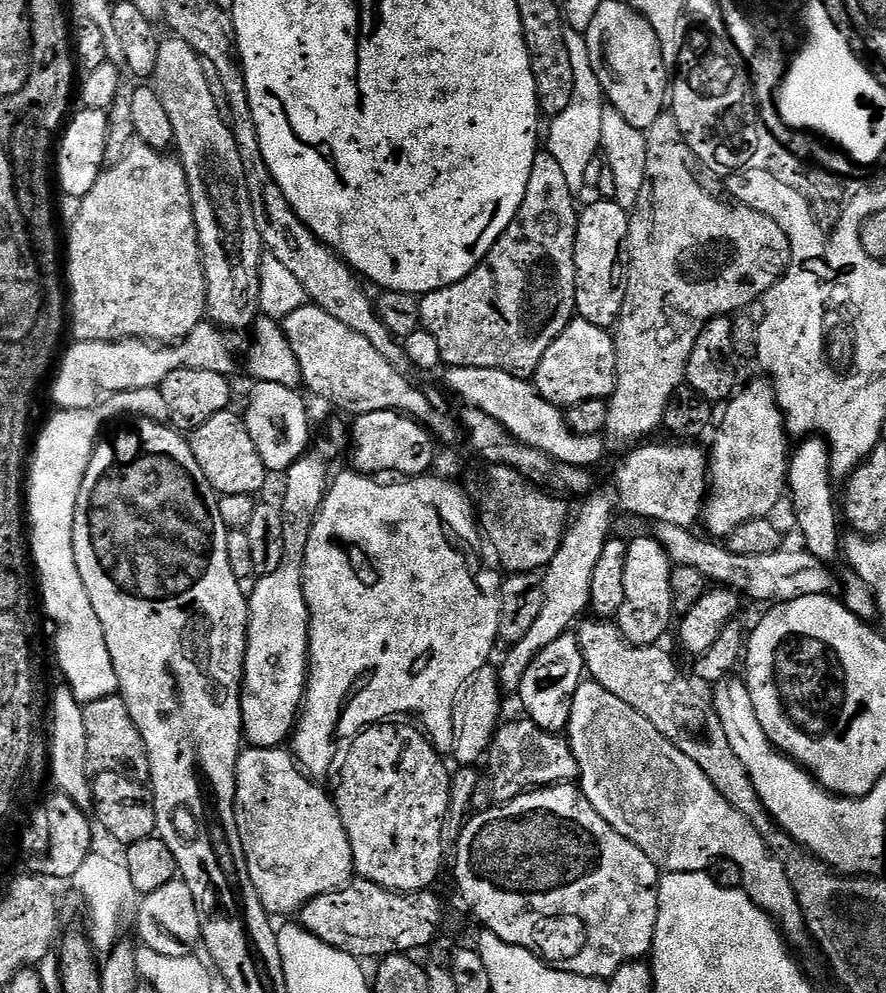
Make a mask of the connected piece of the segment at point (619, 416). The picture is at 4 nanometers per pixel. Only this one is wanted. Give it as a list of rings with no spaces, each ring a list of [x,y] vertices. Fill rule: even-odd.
[[[664,111],[654,122],[654,126],[646,129],[648,138],[646,152],[648,161],[646,170],[648,171],[647,187],[652,192],[652,213],[648,216],[648,224],[640,225],[633,223],[628,233],[628,253],[632,263],[628,269],[628,297],[624,303],[624,309],[620,315],[620,323],[614,329],[614,339],[616,342],[616,373],[618,382],[616,388],[608,400],[608,427],[606,429],[609,437],[617,436],[622,443],[627,446],[636,446],[647,441],[651,432],[661,431],[666,414],[666,406],[672,400],[672,395],[678,391],[685,383],[684,375],[686,366],[690,362],[690,354],[694,350],[694,342],[698,342],[698,334],[710,321],[719,316],[731,317],[733,314],[743,313],[752,303],[759,301],[771,288],[776,287],[780,277],[788,270],[791,262],[791,246],[786,234],[782,232],[782,226],[774,222],[774,218],[766,218],[766,214],[758,214],[758,210],[750,210],[750,206],[737,204],[735,200],[726,198],[723,191],[716,189],[716,184],[708,176],[703,176],[700,171],[706,168],[705,161],[699,160],[690,150],[682,130],[678,130],[678,122],[672,116],[671,111]]]

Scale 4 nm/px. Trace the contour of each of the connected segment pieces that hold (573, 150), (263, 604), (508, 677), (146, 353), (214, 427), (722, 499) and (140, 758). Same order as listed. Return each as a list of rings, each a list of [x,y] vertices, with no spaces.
[[[569,27],[564,32],[566,48],[570,53],[571,66],[574,69],[574,95],[570,98],[566,110],[551,119],[550,132],[548,134],[547,131],[546,134],[546,150],[557,159],[572,194],[578,196],[581,195],[581,191],[585,191],[585,177],[590,162],[601,151],[602,119],[608,103],[597,71],[594,70],[587,35]]]
[[[332,424],[328,428],[328,441],[321,448],[313,447],[298,462],[294,462],[294,466],[290,466],[284,480],[284,504],[282,503],[282,511],[284,521],[282,528],[284,530],[284,557],[278,565],[278,570],[274,570],[274,574],[266,574],[259,577],[253,586],[252,592],[248,596],[248,641],[246,642],[246,654],[244,655],[244,681],[240,683],[240,713],[242,714],[242,726],[244,727],[243,739],[247,741],[253,748],[278,748],[281,747],[291,737],[300,710],[304,702],[304,693],[308,687],[308,607],[306,606],[306,594],[304,593],[304,555],[306,554],[306,542],[310,542],[310,530],[316,521],[316,515],[320,513],[320,507],[324,501],[324,495],[328,493],[330,487],[330,475],[328,476],[328,460],[332,460],[336,456],[336,452],[345,451],[346,448],[346,428],[340,424]]]
[[[591,495],[581,503],[585,504],[581,506],[577,516],[575,513],[568,531],[564,533],[562,546],[558,550],[558,554],[554,554],[554,562],[550,562],[548,567],[543,569],[544,606],[542,614],[538,616],[534,626],[526,634],[526,638],[522,638],[522,642],[511,645],[507,649],[508,653],[505,654],[500,668],[498,667],[500,683],[505,693],[515,693],[520,687],[522,676],[530,667],[530,662],[534,662],[534,658],[538,658],[538,654],[542,650],[546,650],[546,646],[550,646],[550,642],[565,635],[571,629],[568,627],[572,623],[575,625],[585,615],[584,611],[586,613],[589,611],[592,602],[590,582],[594,579],[594,566],[598,566],[598,558],[606,550],[608,541],[613,535],[612,519],[615,518],[616,512],[618,513],[617,505],[611,495],[609,495],[610,497],[596,495]]]
[[[199,324],[185,340],[167,346],[157,346],[147,340],[82,340],[64,356],[55,369],[56,381],[52,384],[52,400],[60,410],[77,412],[96,408],[105,398],[126,390],[159,388],[160,383],[174,370],[214,370],[228,376],[236,368],[236,356],[228,340],[217,325]]]
[[[229,410],[214,414],[210,422],[202,422],[187,437],[190,450],[194,450],[194,459],[202,474],[206,474],[206,482],[220,496],[230,494],[246,494],[256,496],[270,479],[270,473],[262,458],[258,458],[258,450],[250,438],[250,430],[246,430],[246,422],[239,411]]]
[[[771,379],[752,380],[748,385],[741,387],[736,395],[732,397],[728,408],[724,412],[724,421],[720,424],[720,433],[716,436],[716,441],[712,444],[712,452],[710,448],[710,495],[707,497],[702,513],[702,524],[708,527],[707,535],[712,538],[727,538],[734,530],[738,530],[738,526],[742,526],[751,520],[762,520],[773,515],[772,511],[780,504],[780,499],[785,499],[786,489],[788,486],[788,462],[790,459],[790,437],[788,429],[784,422],[784,412],[780,409],[780,402],[776,397],[776,386]]]
[[[117,694],[98,698],[94,702],[83,705],[83,710],[89,773],[113,772],[131,780],[147,781],[150,762],[146,742],[142,742],[142,734],[138,726],[134,726],[134,718],[130,718],[130,710],[123,696]]]

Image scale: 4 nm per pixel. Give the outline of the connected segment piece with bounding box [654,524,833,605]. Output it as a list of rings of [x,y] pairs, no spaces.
[[[656,524],[654,528],[656,539],[668,551],[673,565],[694,566],[694,570],[702,570],[704,577],[713,585],[730,588],[754,600],[772,600],[768,602],[773,605],[784,604],[794,598],[826,596],[833,591],[832,572],[828,569],[831,567],[825,561],[811,556],[807,550],[781,550],[774,554],[743,556],[734,554],[715,539],[695,536],[694,533],[692,528],[669,524]]]

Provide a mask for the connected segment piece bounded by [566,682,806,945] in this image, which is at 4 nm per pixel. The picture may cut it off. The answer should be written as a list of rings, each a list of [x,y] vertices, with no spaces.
[[[595,682],[581,683],[575,695],[566,739],[572,745],[572,753],[580,766],[578,787],[590,806],[594,806],[594,810],[598,810],[598,814],[602,814],[602,818],[622,834],[622,838],[641,848],[657,868],[664,872],[704,872],[711,869],[713,860],[723,858],[738,862],[744,879],[743,891],[748,893],[748,897],[776,921],[793,945],[806,940],[804,915],[794,894],[794,886],[790,886],[790,878],[786,878],[782,862],[778,862],[776,855],[768,849],[762,834],[758,834],[750,821],[742,818],[742,814],[738,814],[738,810],[734,810],[718,790],[714,790],[714,782],[702,774],[702,766],[686,758],[682,750],[658,734],[658,730],[654,730],[638,710],[626,706],[622,698],[614,698],[610,690]]]

